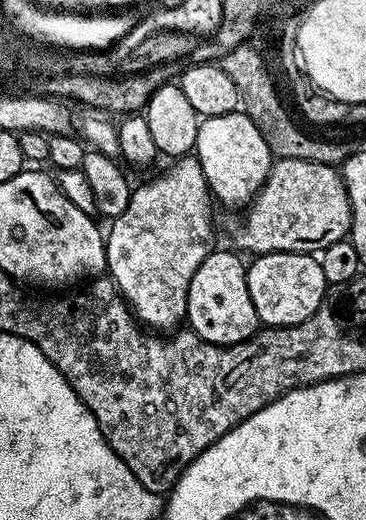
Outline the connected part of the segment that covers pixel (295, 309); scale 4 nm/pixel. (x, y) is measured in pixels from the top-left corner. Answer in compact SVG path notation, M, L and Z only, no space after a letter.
M271 251L268 255L255 256L251 261L253 263L247 264L250 301L254 301L254 309L264 327L293 327L306 321L306 317L316 312L329 290L330 285L322 273L322 265L315 254L299 251Z

